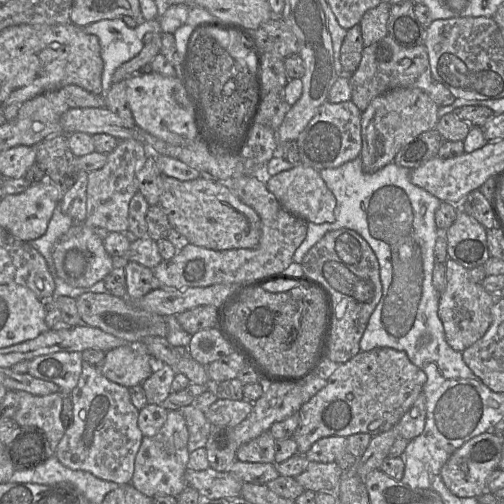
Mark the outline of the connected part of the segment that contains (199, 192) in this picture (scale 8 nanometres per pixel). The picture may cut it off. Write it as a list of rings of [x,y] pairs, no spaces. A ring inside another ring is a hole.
[[[161,175],[162,192],[159,205],[168,216],[171,227],[185,236],[189,243],[212,250],[252,249],[259,244],[261,221],[258,214],[244,204],[225,183],[208,177],[180,181],[167,175]]]

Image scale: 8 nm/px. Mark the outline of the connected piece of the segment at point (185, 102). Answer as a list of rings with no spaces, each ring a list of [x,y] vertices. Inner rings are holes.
[[[156,72],[144,73],[126,80],[126,97],[137,126],[172,145],[182,146],[195,140],[193,109],[178,77],[166,77]]]

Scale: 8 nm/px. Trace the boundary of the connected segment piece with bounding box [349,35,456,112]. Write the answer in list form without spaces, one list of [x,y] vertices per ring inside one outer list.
[[[389,35],[363,48],[361,61],[352,73],[349,83],[351,100],[361,112],[375,97],[396,88],[419,88],[439,107],[450,105],[456,99],[448,88],[433,78],[425,44],[405,48]]]

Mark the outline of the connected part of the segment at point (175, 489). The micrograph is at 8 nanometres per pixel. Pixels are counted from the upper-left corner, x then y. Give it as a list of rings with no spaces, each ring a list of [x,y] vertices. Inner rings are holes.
[[[170,410],[167,414],[167,419],[158,431],[158,433],[151,437],[143,436],[140,448],[135,458],[134,474],[131,484],[142,494],[153,498],[156,495],[169,495],[178,499],[179,495],[186,488],[185,473],[187,471],[187,464],[190,452],[188,451],[189,433],[186,421],[179,410]]]

